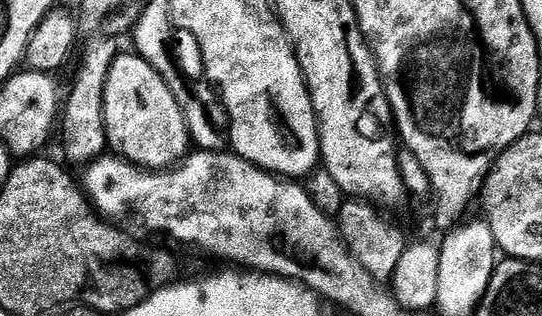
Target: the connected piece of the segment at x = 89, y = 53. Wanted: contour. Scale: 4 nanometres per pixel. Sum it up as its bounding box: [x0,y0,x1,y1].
[63,35,119,165]

